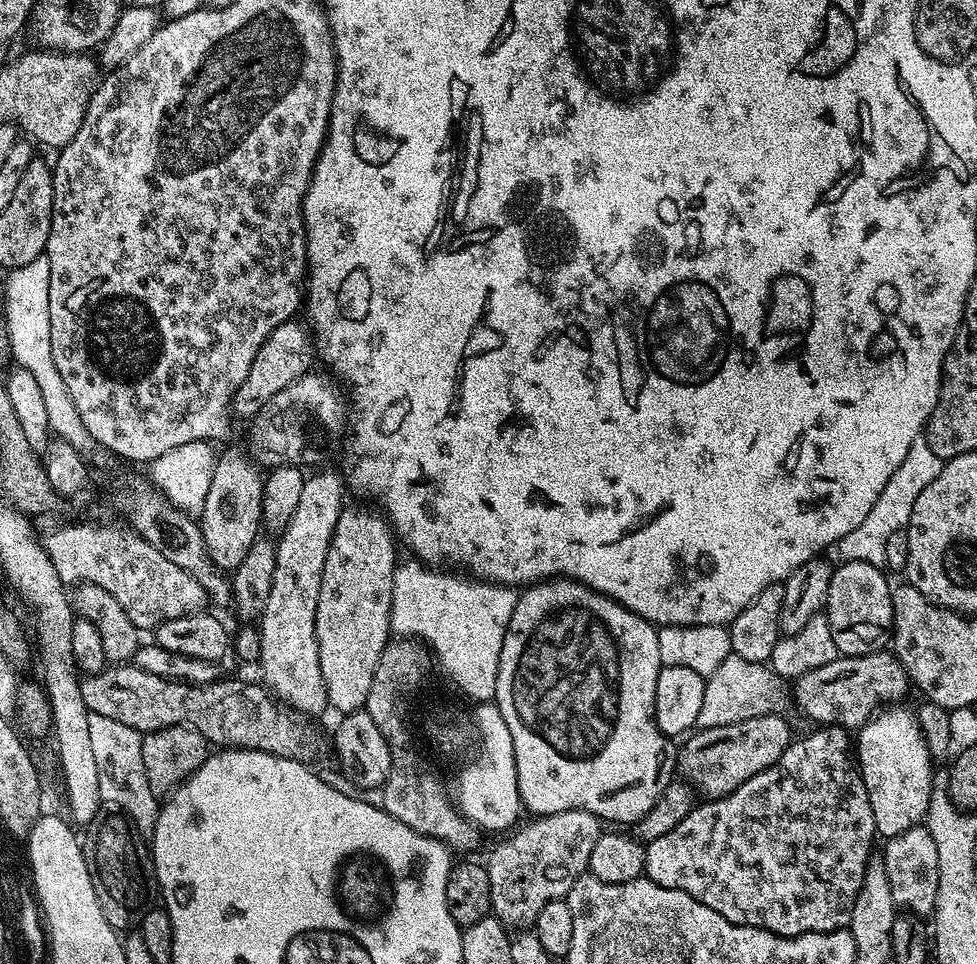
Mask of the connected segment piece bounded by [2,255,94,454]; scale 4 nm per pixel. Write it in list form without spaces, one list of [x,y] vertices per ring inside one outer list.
[[[47,255],[39,256],[34,262],[26,262],[26,266],[21,268],[11,269],[7,276],[2,320],[8,326],[11,359],[16,360],[19,367],[30,370],[31,376],[38,382],[51,431],[59,439],[70,442],[74,450],[88,454],[94,448],[92,435],[90,430],[86,430],[70,398],[70,390],[66,390],[66,382],[62,382],[62,374],[58,374],[58,366],[54,366],[54,350],[50,350],[50,262]]]

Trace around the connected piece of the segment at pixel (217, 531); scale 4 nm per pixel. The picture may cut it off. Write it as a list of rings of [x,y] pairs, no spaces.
[[[232,448],[229,452],[219,453],[212,471],[210,490],[206,490],[204,509],[198,514],[198,523],[208,556],[221,570],[236,569],[246,557],[251,544],[262,532],[260,515],[264,476],[260,465],[241,452]]]

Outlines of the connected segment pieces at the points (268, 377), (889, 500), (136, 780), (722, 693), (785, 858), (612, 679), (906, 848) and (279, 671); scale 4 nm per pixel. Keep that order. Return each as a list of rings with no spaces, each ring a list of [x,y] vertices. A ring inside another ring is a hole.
[[[293,318],[282,322],[282,326],[274,329],[270,338],[262,342],[258,354],[254,354],[250,374],[246,374],[246,382],[238,386],[232,399],[230,412],[233,417],[241,416],[244,422],[251,421],[252,417],[258,414],[258,410],[262,410],[262,406],[266,406],[266,402],[270,402],[270,398],[278,394],[278,390],[290,386],[290,382],[298,382],[298,378],[305,376],[313,367],[314,340],[309,329],[305,325],[304,329],[298,321],[299,319]]]
[[[923,435],[914,438],[914,442],[910,442],[910,451],[906,453],[906,458],[902,458],[902,466],[898,466],[890,482],[886,482],[886,490],[878,494],[878,502],[874,502],[870,514],[866,514],[866,519],[859,526],[854,526],[850,534],[846,534],[838,541],[839,559],[861,560],[870,566],[883,569],[886,560],[886,541],[890,539],[890,534],[907,529],[910,514],[914,514],[914,502],[918,502],[918,494],[922,494],[922,490],[926,490],[926,486],[930,486],[930,482],[938,478],[941,463],[938,454],[930,450]]]
[[[89,712],[87,722],[90,747],[98,769],[101,801],[123,812],[137,832],[151,834],[156,828],[158,798],[150,790],[150,782],[146,778],[146,766],[143,765],[142,759],[143,735],[132,727],[123,725],[122,722],[103,717],[102,714]]]
[[[735,654],[728,656],[726,662],[705,679],[702,710],[698,710],[696,728],[726,726],[746,718],[783,713],[783,708],[790,704],[790,692],[787,687],[784,689],[784,684],[785,681],[767,663],[746,662],[746,658],[738,658]]]
[[[835,726],[816,730],[801,740],[793,739],[774,766],[754,774],[729,796],[697,803],[674,830],[647,841],[644,876],[663,888],[690,894],[730,922],[764,928],[779,936],[847,929],[878,833],[864,780],[850,759],[849,733]]]
[[[553,578],[541,580],[538,584],[525,587],[520,592],[518,602],[514,606],[514,614],[510,618],[510,626],[502,642],[502,654],[496,661],[496,698],[495,705],[499,708],[502,718],[506,718],[506,726],[510,726],[510,738],[514,742],[514,758],[516,759],[516,777],[520,791],[520,803],[525,809],[532,811],[533,817],[549,816],[566,810],[587,810],[600,817],[601,821],[613,820],[616,826],[635,826],[660,799],[668,781],[673,779],[678,768],[678,748],[669,737],[656,727],[656,687],[658,674],[662,665],[658,654],[658,628],[628,608],[624,608],[601,592],[579,584],[576,580]],[[592,688],[624,688],[624,692],[592,692]],[[592,720],[632,720],[632,728],[624,728],[624,732],[608,732],[608,740],[600,744],[604,752],[596,756],[592,752]]]
[[[915,826],[897,836],[887,837],[883,843],[882,863],[886,870],[886,878],[890,878],[890,894],[894,894],[897,909],[921,918],[931,917],[935,913],[938,898],[938,846],[934,846],[934,838],[929,834],[927,827]]]
[[[316,472],[305,479],[298,506],[290,522],[275,541],[273,586],[266,599],[264,612],[258,619],[261,654],[258,661],[264,675],[262,684],[281,705],[305,717],[320,716],[329,707],[326,682],[322,682],[322,666],[318,666],[318,634],[316,611],[318,590],[322,586],[322,566],[326,566],[326,550],[334,538],[341,508],[345,507],[346,484],[341,473]]]

